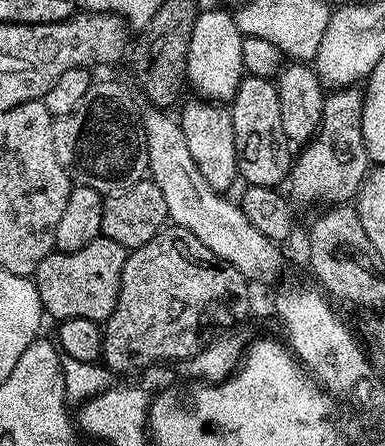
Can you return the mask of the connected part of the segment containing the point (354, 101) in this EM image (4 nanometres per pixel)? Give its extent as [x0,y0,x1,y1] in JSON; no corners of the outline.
[289,87,369,206]

